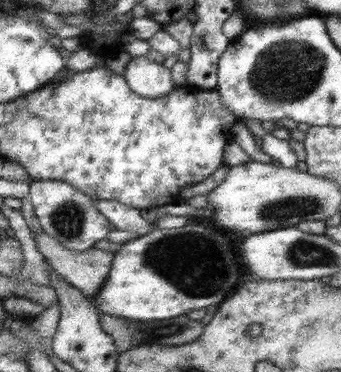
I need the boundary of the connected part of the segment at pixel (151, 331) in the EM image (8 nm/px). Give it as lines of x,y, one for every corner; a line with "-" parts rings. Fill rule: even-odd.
100,314
100,322
103,329
112,335
118,348
118,355
142,343
179,346
195,342
207,327
202,320
191,320
187,318
187,315
168,320
137,322

